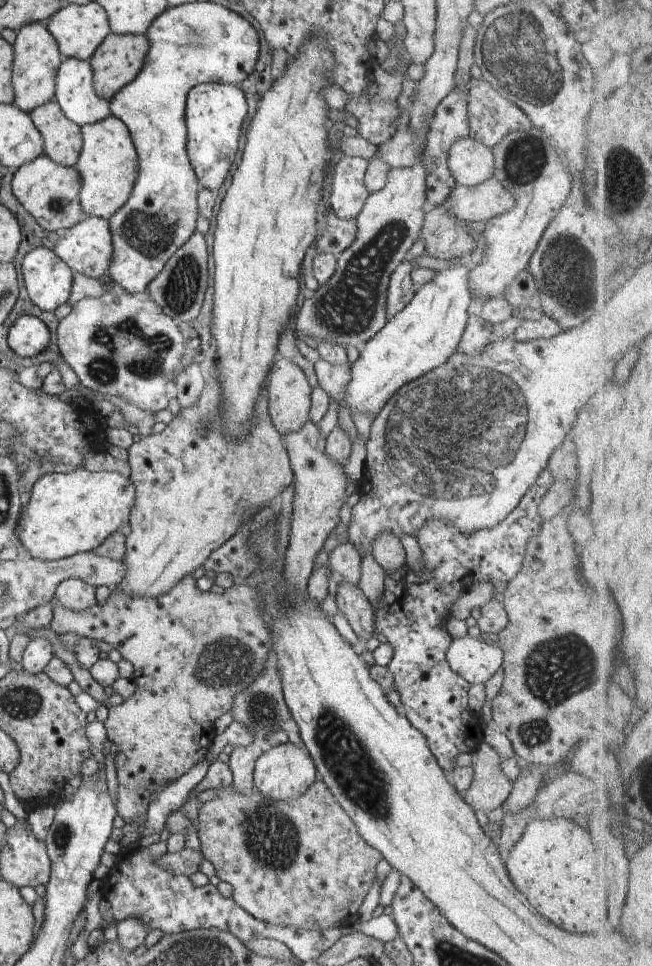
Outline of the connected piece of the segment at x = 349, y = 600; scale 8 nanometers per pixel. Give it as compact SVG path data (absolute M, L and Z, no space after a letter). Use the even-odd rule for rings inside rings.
M341 582L337 595L338 612L343 614L352 630L362 639L374 636L374 614L372 605L358 586Z

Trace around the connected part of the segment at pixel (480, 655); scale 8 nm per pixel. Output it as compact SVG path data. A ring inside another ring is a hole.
M470 635L452 639L446 660L450 668L471 685L490 680L503 663L503 650L497 644L487 644L483 637Z

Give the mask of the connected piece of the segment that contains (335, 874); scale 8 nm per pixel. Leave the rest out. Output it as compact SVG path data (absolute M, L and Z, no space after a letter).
M318 779L300 798L287 801L272 800L267 796L261 795L256 789L249 795L243 795L235 791L233 786L218 789L220 789L218 797L212 801L205 802L194 820L198 828L201 852L204 858L212 862L216 871L215 874L220 880L226 881L233 886L232 898L238 906L241 906L254 918L265 923L282 927L294 927L295 929L333 929L341 927L342 924L354 922L354 918L358 918L358 908L362 906L364 897L376 879L376 865L382 860L383 856L379 850L368 845L358 834L356 825L352 822L350 815L346 814L346 811L338 804L325 782Z

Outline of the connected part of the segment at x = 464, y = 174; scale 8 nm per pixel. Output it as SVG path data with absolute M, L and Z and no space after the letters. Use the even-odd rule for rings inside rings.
M468 136L450 147L447 165L456 185L472 186L493 176L495 156L493 149Z

